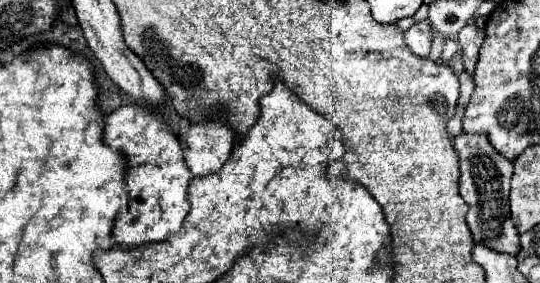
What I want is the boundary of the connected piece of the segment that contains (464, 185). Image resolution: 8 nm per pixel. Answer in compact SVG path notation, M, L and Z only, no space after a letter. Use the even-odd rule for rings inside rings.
M461 132L453 138L453 144L459 154L459 192L469 206L467 224L471 228L475 244L487 246L495 252L517 256L521 252L519 232L515 232L509 216L509 182L513 176L513 162L495 152L491 142L487 140L487 134Z

